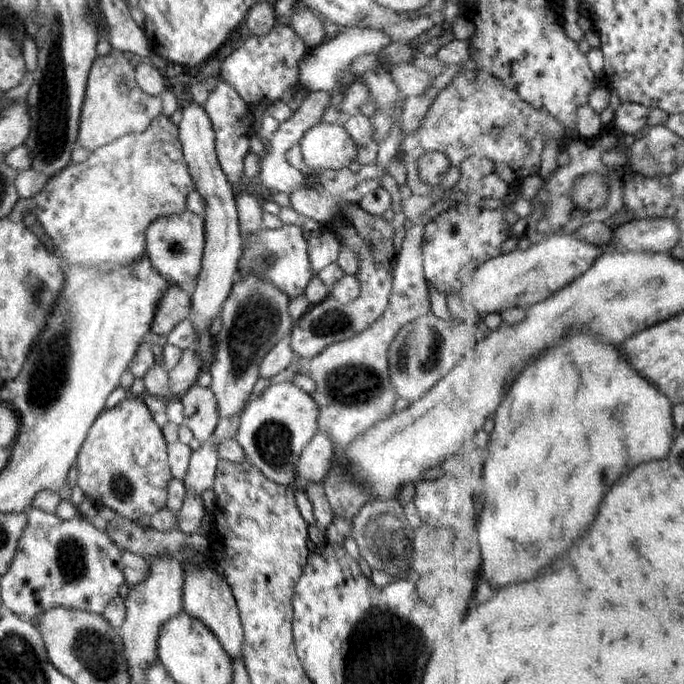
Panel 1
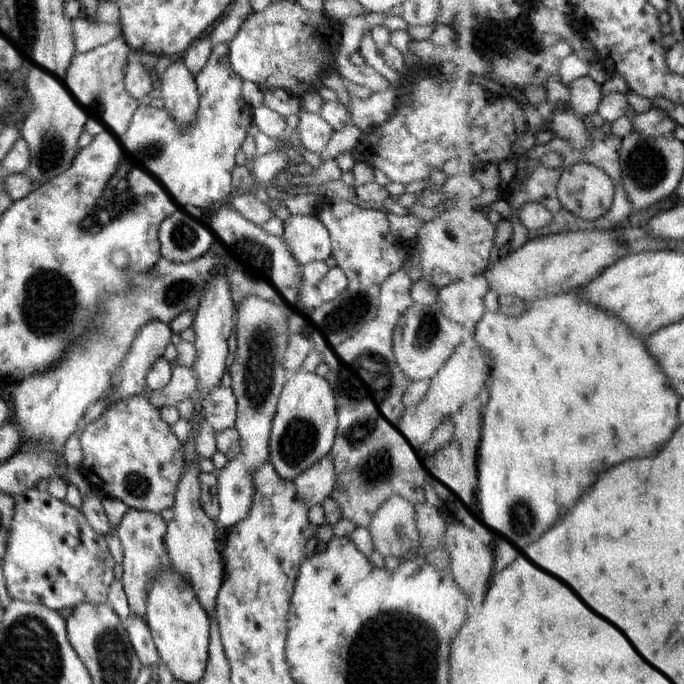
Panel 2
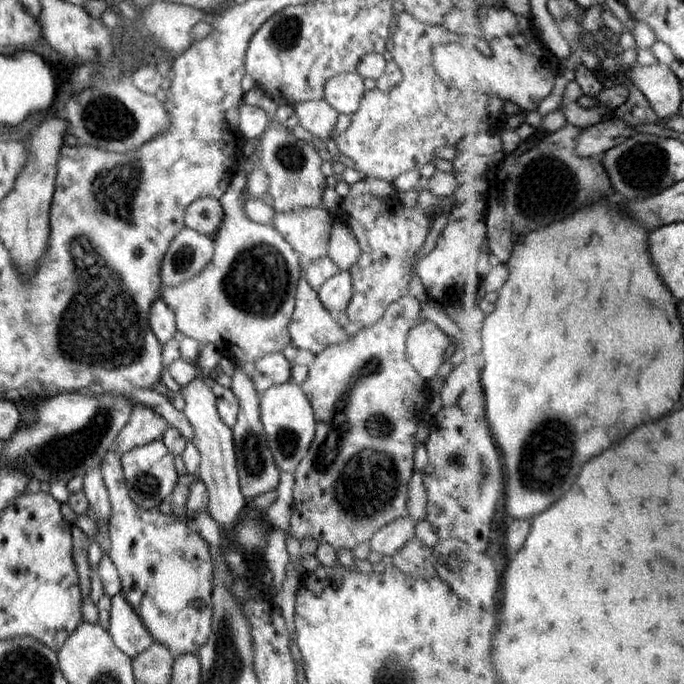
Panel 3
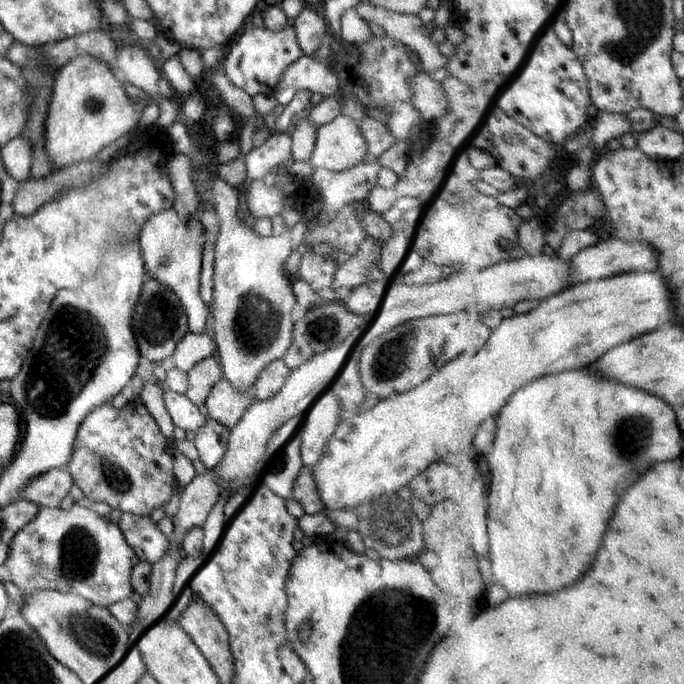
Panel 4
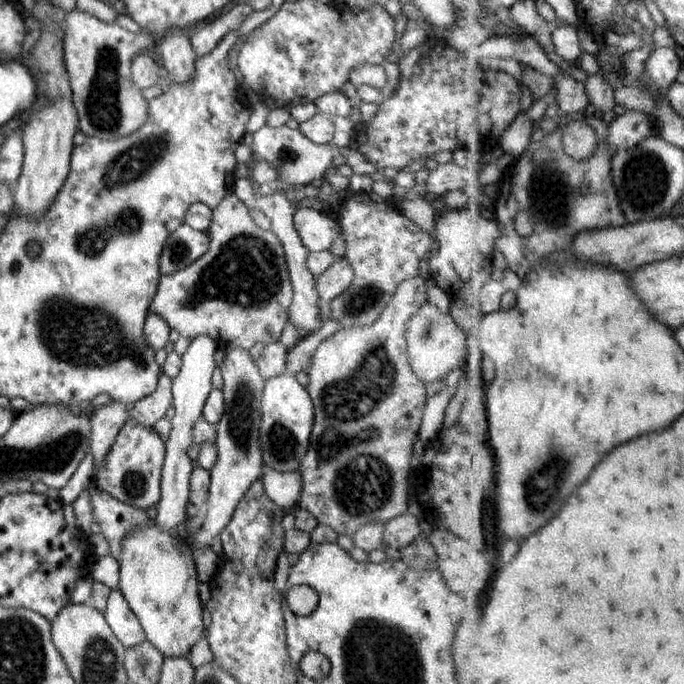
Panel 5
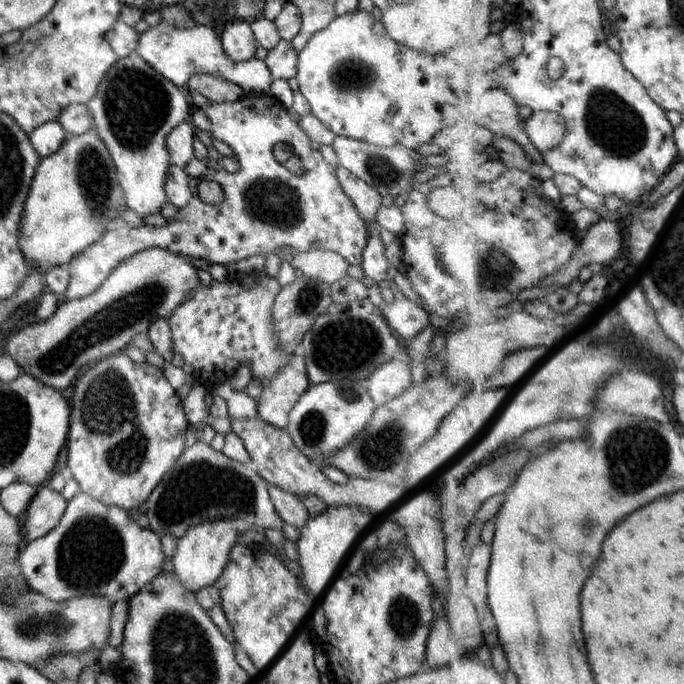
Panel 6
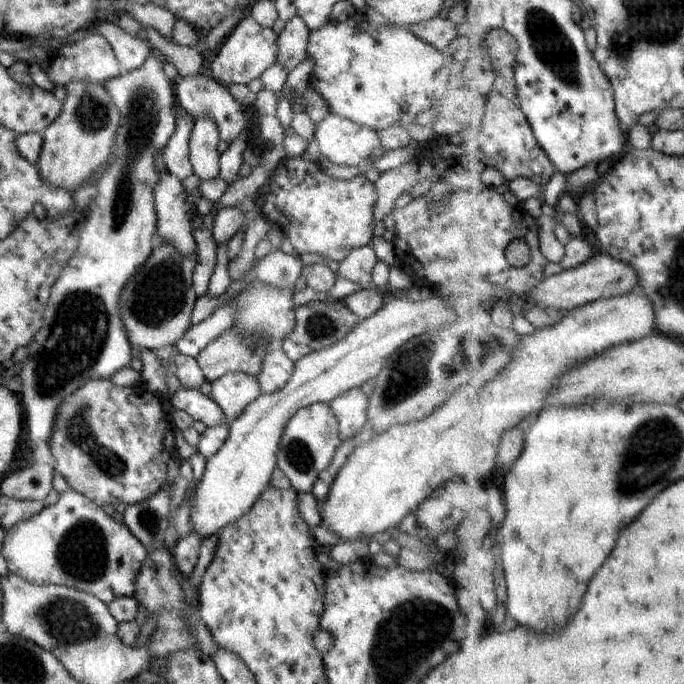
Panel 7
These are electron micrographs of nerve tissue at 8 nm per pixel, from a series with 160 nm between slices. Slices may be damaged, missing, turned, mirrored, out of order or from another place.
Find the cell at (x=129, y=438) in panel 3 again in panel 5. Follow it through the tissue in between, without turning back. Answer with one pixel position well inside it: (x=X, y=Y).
(x=156, y=406)

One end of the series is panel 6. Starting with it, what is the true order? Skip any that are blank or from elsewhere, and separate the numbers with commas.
6, 7, 4, 1, 2, 5, 3

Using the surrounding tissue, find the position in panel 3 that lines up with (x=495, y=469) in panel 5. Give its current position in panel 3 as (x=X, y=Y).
(x=493, y=467)

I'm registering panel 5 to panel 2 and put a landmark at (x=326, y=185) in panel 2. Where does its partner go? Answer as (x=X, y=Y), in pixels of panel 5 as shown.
(x=334, y=180)

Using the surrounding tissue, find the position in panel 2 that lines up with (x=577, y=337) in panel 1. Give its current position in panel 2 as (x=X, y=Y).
(x=581, y=340)

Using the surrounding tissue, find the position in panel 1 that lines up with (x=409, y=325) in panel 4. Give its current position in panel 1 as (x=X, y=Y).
(x=413, y=340)

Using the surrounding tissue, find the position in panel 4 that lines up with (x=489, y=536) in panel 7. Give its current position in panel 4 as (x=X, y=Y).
(x=481, y=526)

